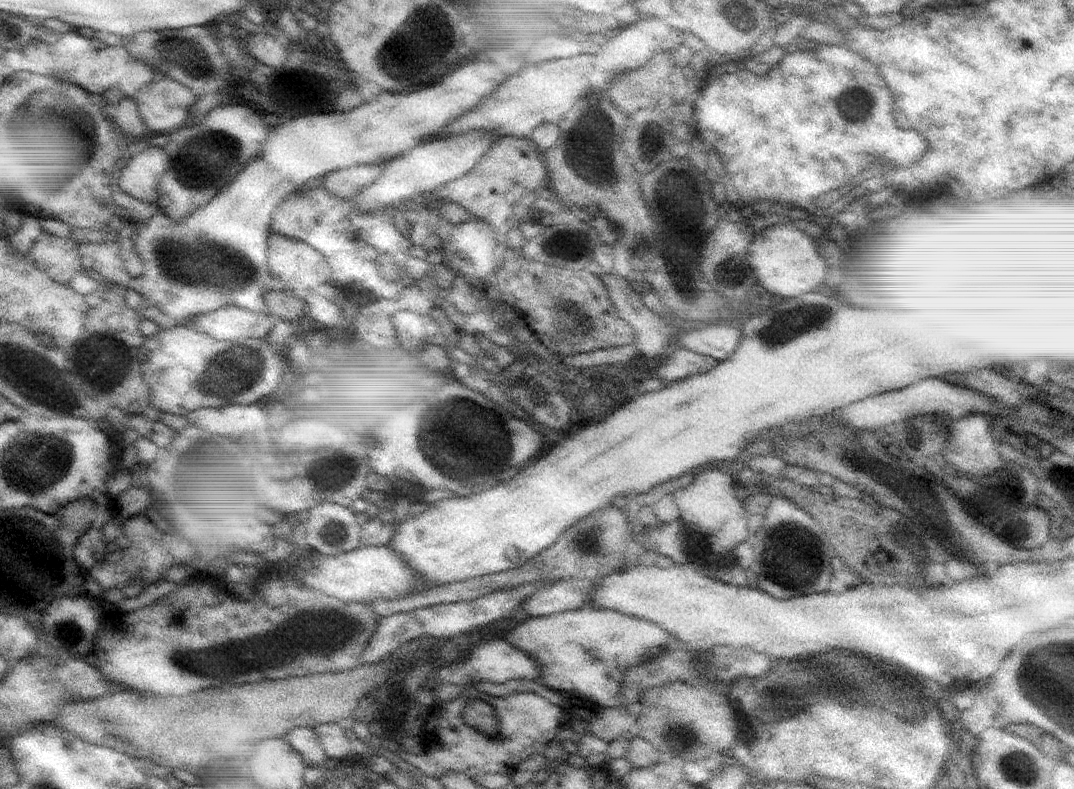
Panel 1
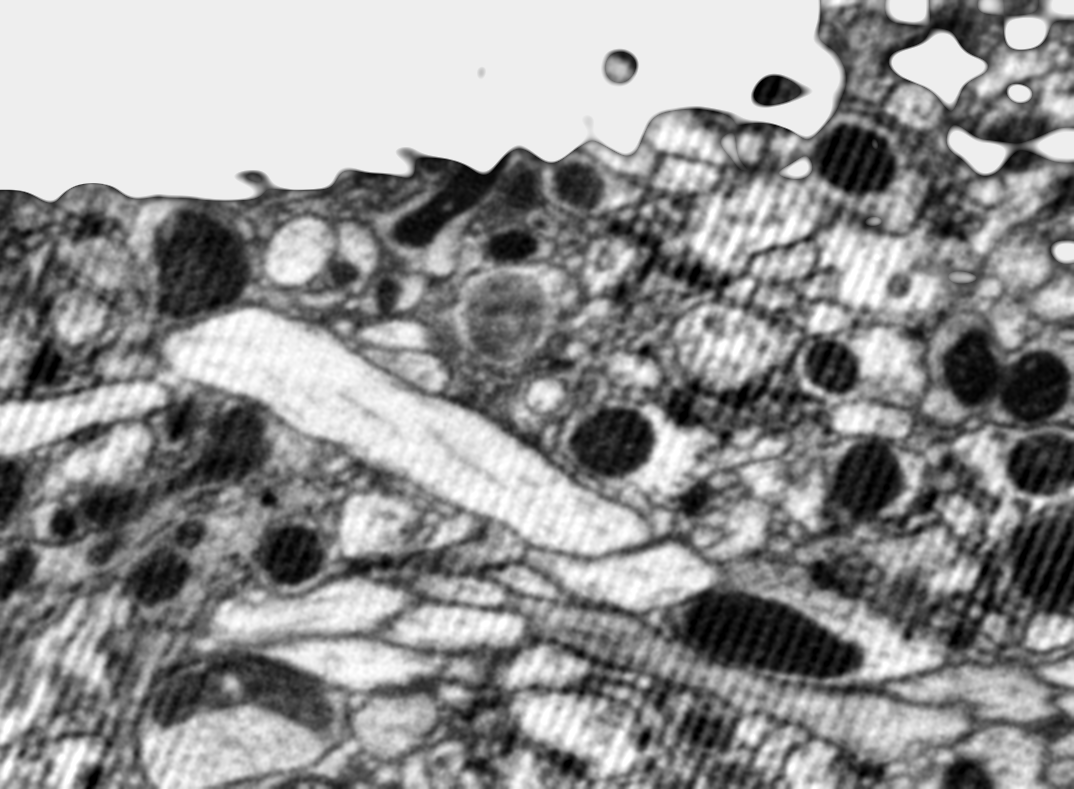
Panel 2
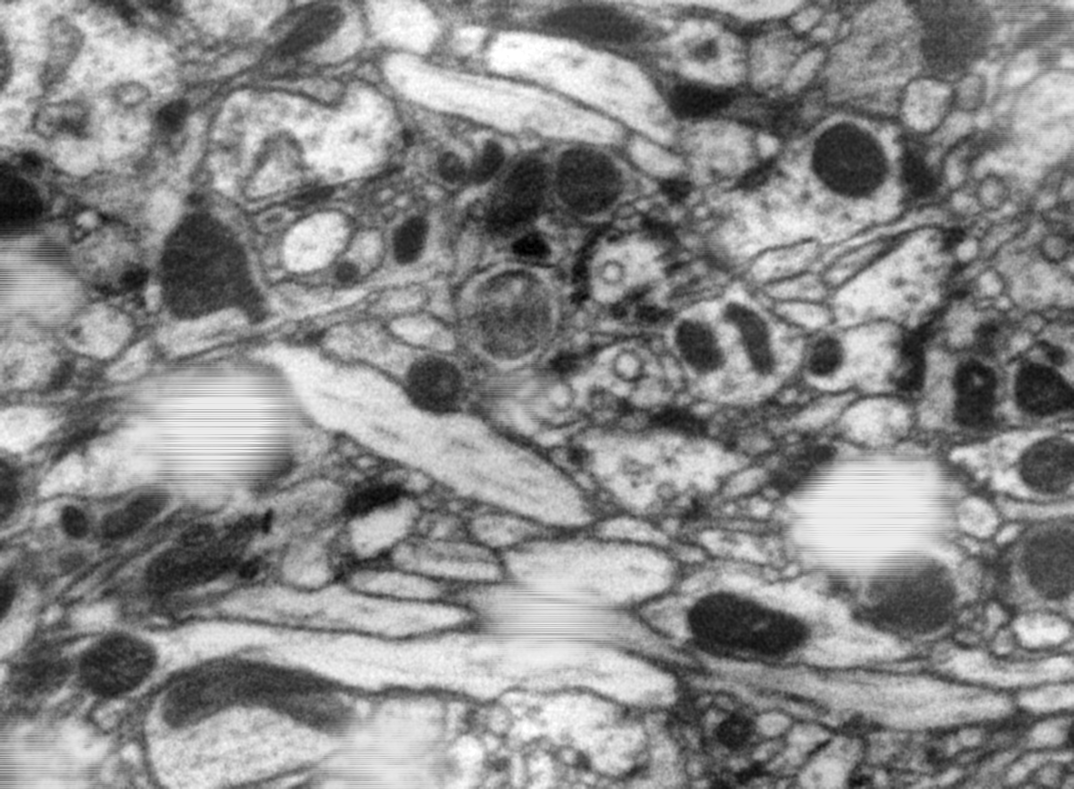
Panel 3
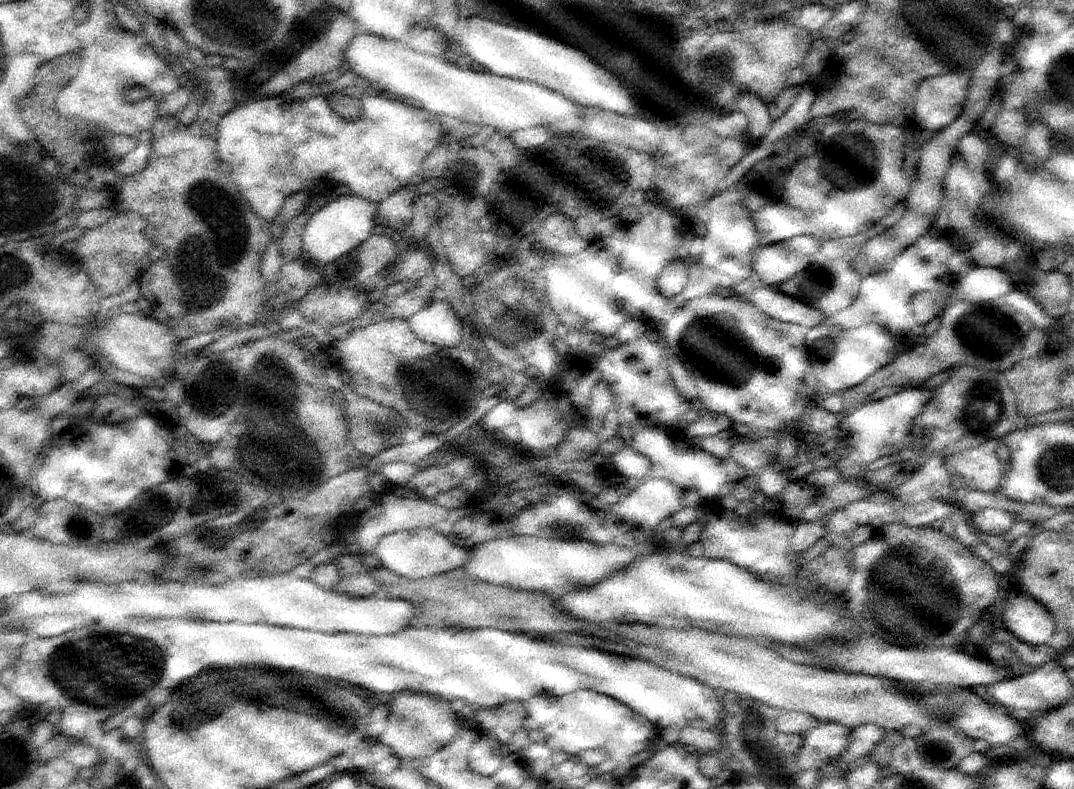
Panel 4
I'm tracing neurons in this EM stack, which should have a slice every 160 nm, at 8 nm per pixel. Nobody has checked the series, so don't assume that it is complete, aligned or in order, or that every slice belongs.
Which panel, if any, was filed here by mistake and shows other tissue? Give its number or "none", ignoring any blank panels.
none

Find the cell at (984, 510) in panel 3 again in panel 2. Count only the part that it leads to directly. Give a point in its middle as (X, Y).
(965, 518)

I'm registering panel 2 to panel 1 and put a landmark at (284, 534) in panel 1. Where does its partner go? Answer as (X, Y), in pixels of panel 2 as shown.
(789, 534)

